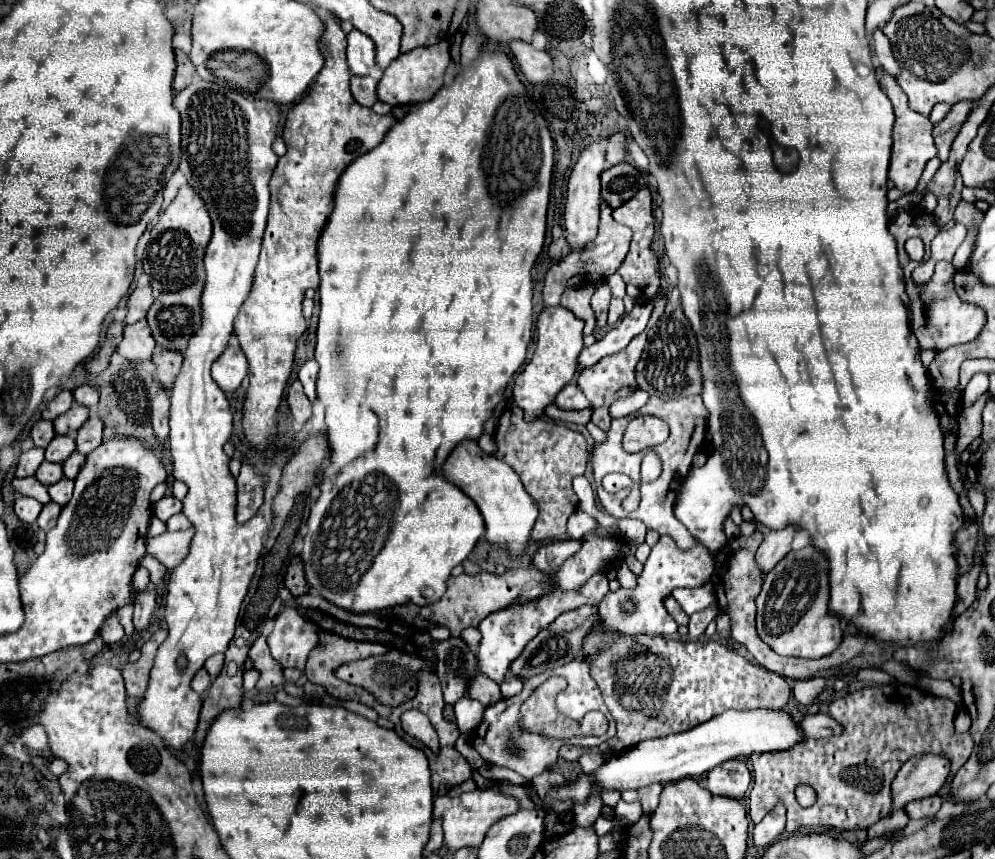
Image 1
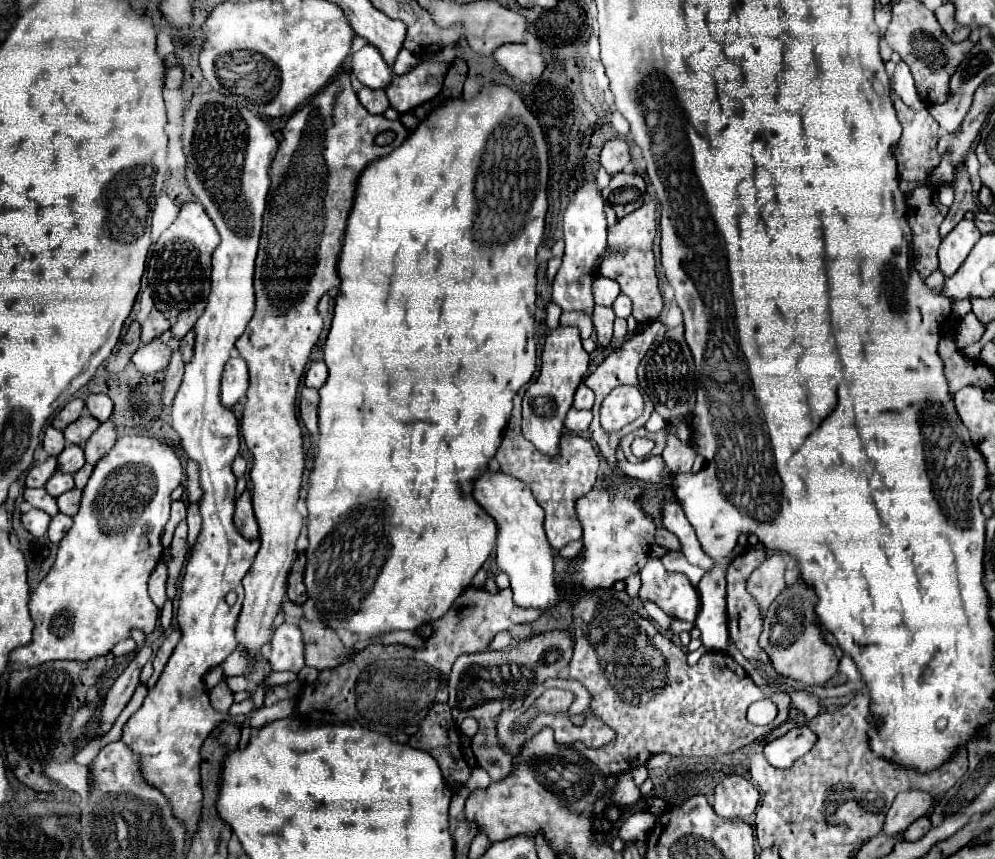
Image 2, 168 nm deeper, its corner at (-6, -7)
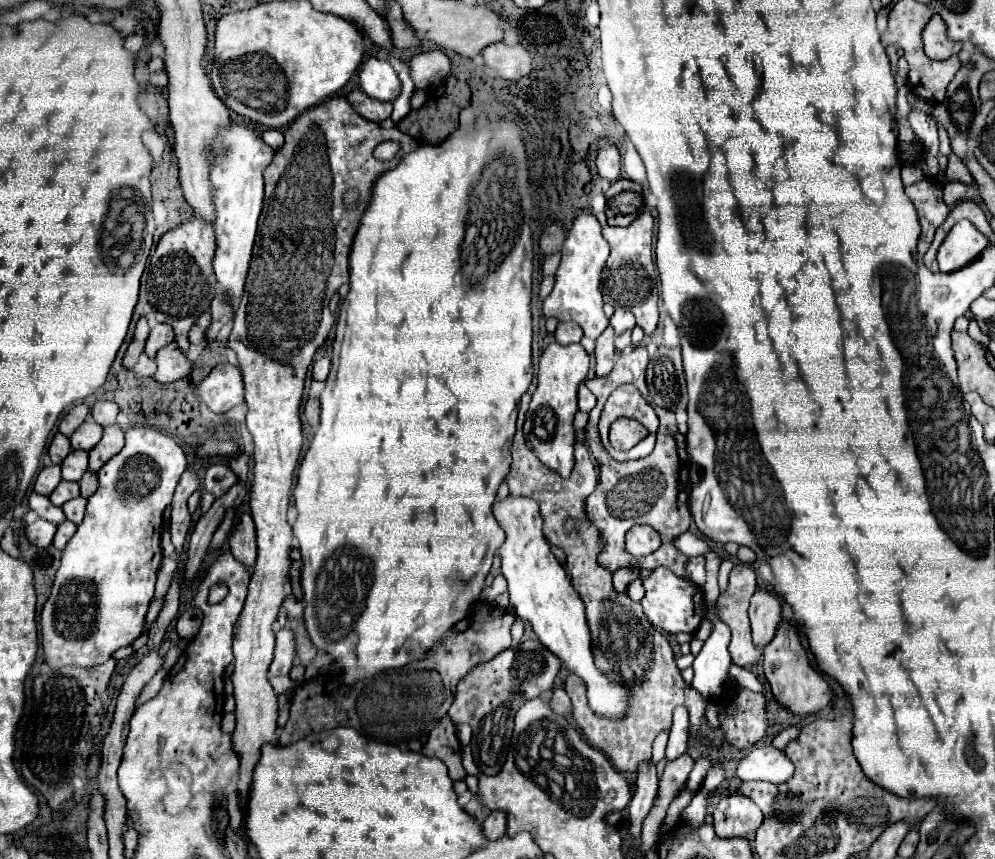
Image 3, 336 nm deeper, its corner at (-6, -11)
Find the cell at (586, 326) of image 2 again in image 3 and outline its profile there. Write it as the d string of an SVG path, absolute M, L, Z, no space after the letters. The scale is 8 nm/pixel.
M562 322L558 324L558 330L554 334L558 344L570 344L570 342L580 342L580 338L584 336L582 328L578 328L578 324L574 322Z

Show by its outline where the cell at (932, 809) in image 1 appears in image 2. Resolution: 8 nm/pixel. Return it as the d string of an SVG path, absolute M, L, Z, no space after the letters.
M922 816L922 818L918 818L914 824L910 824L910 828L906 828L904 838L906 838L908 842L916 842L916 840L920 840L930 828L932 828L930 818L928 818L928 816Z

